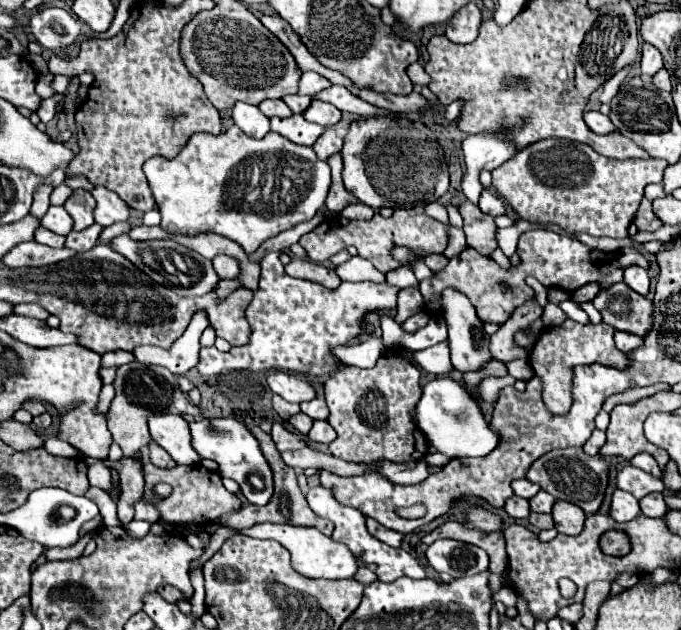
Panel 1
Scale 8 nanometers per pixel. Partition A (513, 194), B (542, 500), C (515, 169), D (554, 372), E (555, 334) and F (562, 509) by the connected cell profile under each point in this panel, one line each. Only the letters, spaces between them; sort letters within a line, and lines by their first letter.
A C
B
D E
F

